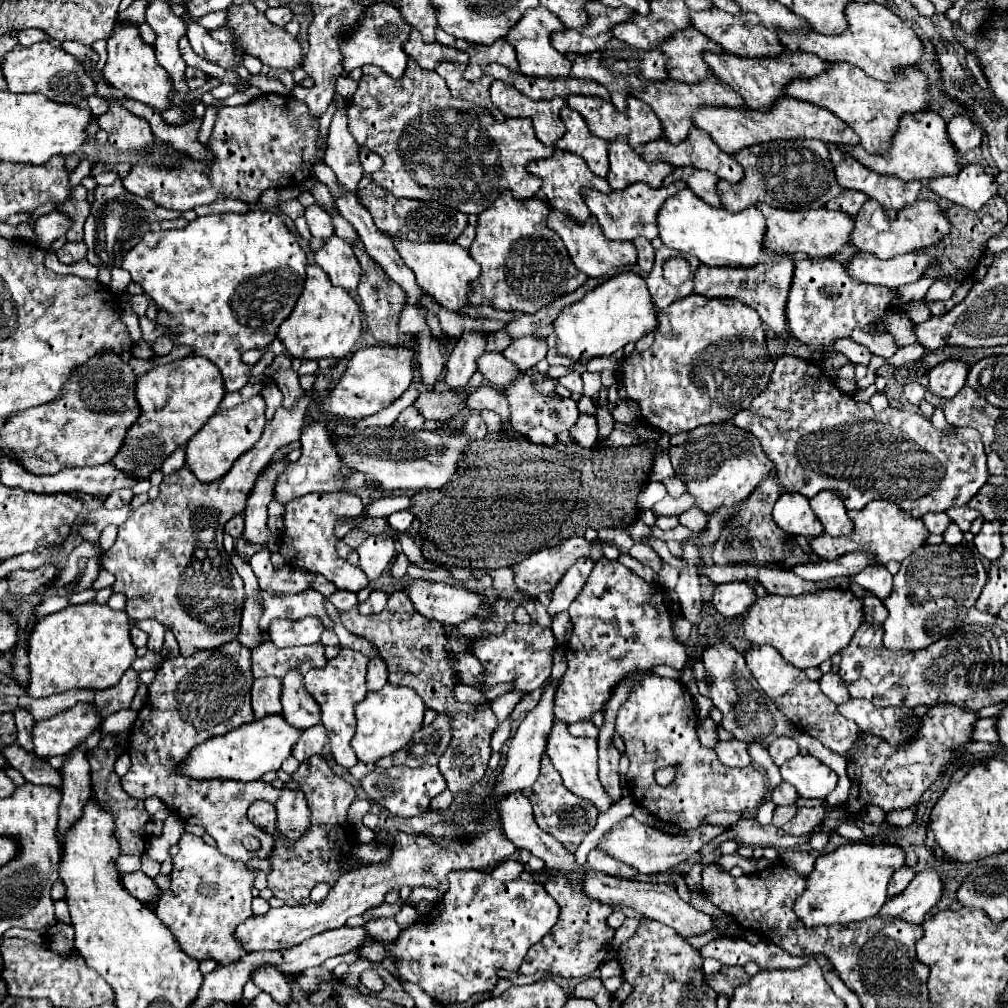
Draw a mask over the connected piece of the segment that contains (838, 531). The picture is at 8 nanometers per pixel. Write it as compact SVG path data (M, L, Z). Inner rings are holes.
M833 491L817 493L811 499L811 509L829 535L847 535L851 531L851 519L847 517L847 509Z

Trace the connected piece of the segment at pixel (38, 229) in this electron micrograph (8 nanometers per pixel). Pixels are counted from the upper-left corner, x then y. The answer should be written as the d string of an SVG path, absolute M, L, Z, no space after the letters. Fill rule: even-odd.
M51 211L51 213L47 213L47 215L41 215L41 217L35 221L35 225L33 225L37 245L39 245L43 251L47 251L57 237L65 235L65 231L69 229L69 225L71 225L71 221L69 221L65 215L61 215L59 211Z

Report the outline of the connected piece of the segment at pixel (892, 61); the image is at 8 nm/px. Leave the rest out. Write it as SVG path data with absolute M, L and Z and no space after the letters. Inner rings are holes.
M851 1L845 7L847 29L839 35L821 35L813 31L779 31L779 41L791 51L809 51L821 57L823 61L847 61L863 69L869 77L879 81L893 81L895 69L913 67L923 55L923 43L915 31L903 23L891 9L877 3L857 3Z

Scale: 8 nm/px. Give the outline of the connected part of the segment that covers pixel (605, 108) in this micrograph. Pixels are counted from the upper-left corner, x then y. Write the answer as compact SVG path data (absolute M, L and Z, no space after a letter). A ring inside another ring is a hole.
M569 95L567 97L567 107L571 107L573 111L577 111L579 115L583 115L589 131L595 137L611 141L617 135L623 135L623 137L629 139L629 145L637 153L643 149L645 143L663 137L663 129L659 127L659 119L655 119L655 113L651 111L651 107L647 107L643 101L635 99L633 95L627 97L627 111L625 113L615 111L615 107L613 107L611 101L605 101L605 99L599 99L599 97L585 97L585 95Z

